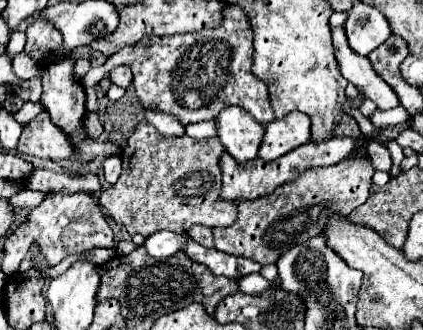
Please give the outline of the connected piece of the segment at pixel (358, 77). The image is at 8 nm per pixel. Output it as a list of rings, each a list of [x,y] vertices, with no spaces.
[[[331,28],[331,36],[333,36],[333,48],[335,48],[335,58],[339,62],[341,74],[355,84],[359,90],[363,90],[363,94],[373,100],[377,104],[377,108],[381,110],[389,110],[399,106],[399,98],[397,94],[391,90],[391,86],[387,82],[383,82],[375,70],[371,68],[371,62],[357,54],[355,50],[351,50],[347,36],[345,36],[345,28]]]

